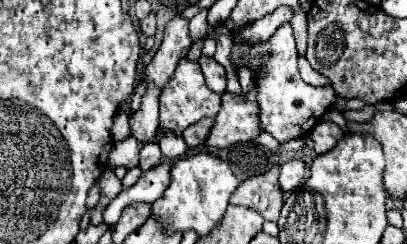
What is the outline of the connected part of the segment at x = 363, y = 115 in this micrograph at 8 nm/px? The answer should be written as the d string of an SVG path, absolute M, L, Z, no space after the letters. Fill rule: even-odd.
M364 107L364 109L360 109L360 111L344 111L342 115L344 115L344 119L346 121L358 121L358 123L366 123L366 121L370 121L372 119L372 115L376 113L376 109L374 107Z

